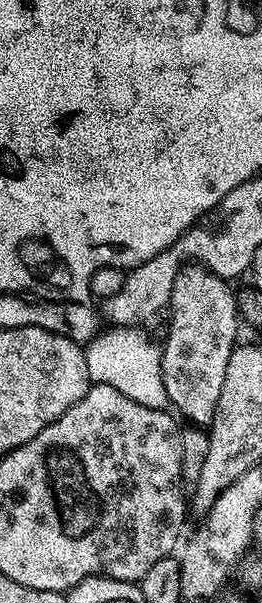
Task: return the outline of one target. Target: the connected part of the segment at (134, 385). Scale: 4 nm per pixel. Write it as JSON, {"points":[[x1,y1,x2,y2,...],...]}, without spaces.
{"points":[[112,328,109,334,101,333,84,350,89,383,105,382,110,388,118,388,122,396,130,396,146,408,163,410,169,405,166,384,162,384,161,347,152,343,144,328]]}

